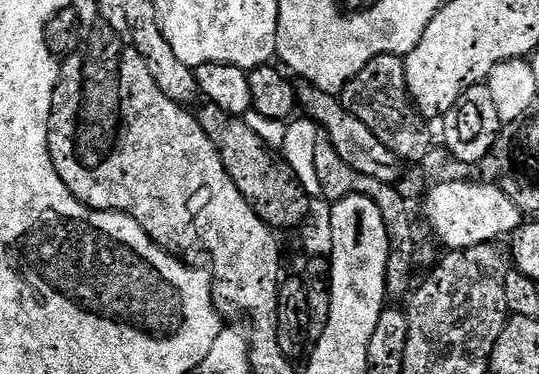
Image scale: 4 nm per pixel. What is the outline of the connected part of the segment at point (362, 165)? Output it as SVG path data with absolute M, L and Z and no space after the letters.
M304 81L298 87L298 103L303 110L304 107L308 110L305 111L307 118L330 137L334 149L338 149L338 157L342 157L342 161L346 161L350 169L358 169L358 173L366 173L366 177L374 177L374 181L393 185L399 184L404 178L405 164L397 155L390 153L390 149L386 149L386 145L382 145L382 141L378 141L378 137L374 137L374 133L370 133L370 129L366 129L366 125L362 125L358 117L354 117L354 113L347 111L337 96Z

